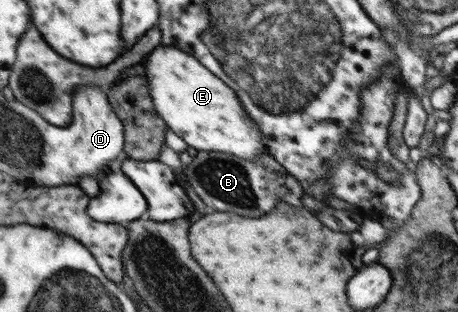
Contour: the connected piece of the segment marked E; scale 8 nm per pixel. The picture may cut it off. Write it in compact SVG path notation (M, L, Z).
M160 43L144 59L143 66L157 114L190 147L232 154L253 162L262 154L269 154L260 128L249 119L236 92L192 55Z

